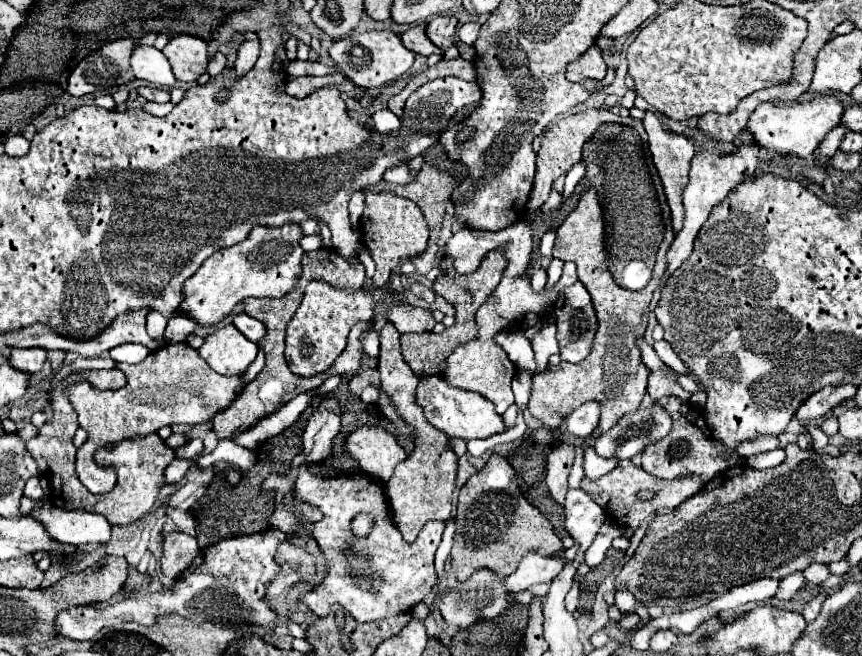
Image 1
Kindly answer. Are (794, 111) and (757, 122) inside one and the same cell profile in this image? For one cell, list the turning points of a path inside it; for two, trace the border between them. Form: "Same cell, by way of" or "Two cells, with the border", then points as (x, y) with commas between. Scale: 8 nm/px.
Same cell, by way of (786, 125)

